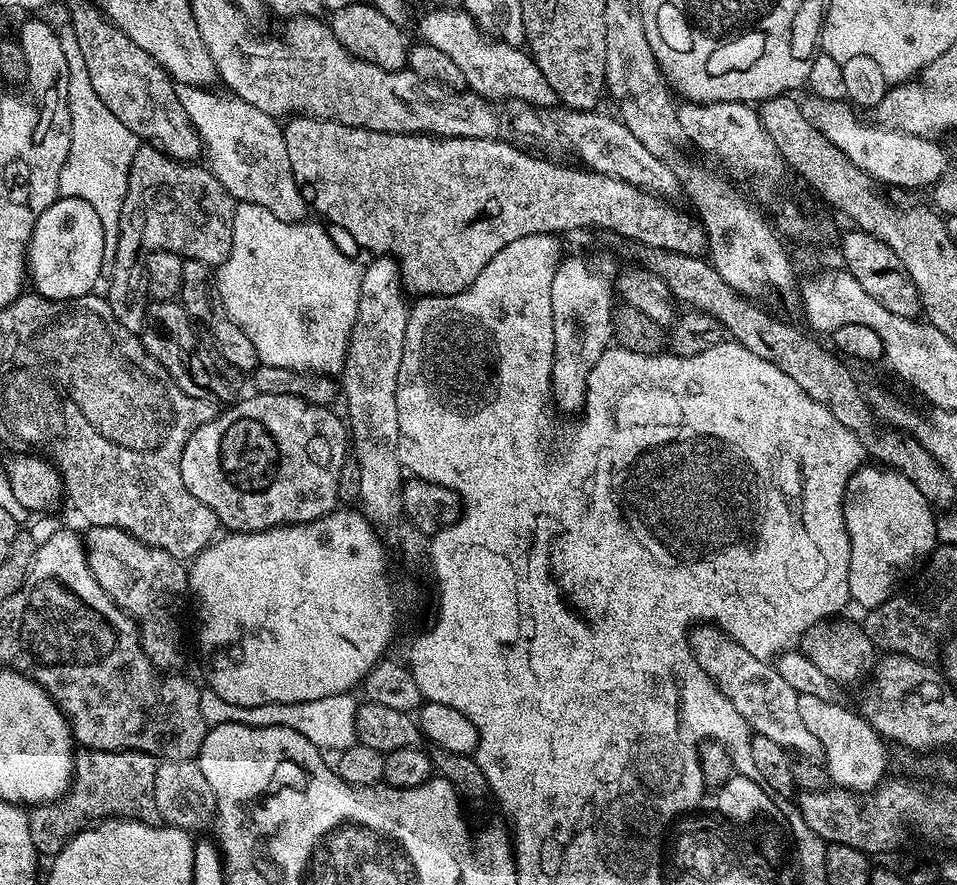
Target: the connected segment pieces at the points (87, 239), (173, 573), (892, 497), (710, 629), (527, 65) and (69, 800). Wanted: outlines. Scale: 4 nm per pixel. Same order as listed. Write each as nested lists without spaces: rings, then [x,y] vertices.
[[[73,196],[57,198],[38,218],[28,243],[26,272],[30,277],[30,284],[36,287],[33,288],[35,295],[44,296],[47,300],[57,302],[89,295],[95,289],[92,287],[100,280],[103,249],[102,222],[98,222],[98,214],[94,214],[94,208],[88,202],[82,202],[82,198],[74,198]]]
[[[98,526],[97,528],[89,527],[87,529],[88,536],[83,537],[84,552],[88,555],[88,565],[90,566],[90,574],[94,574],[94,578],[98,582],[98,586],[102,586],[102,590],[106,590],[109,600],[113,600],[119,608],[123,608],[138,625],[138,631],[140,633],[140,644],[144,647],[144,652],[150,658],[150,662],[157,670],[174,670],[174,668],[182,662],[182,628],[180,626],[182,622],[182,614],[186,608],[186,598],[188,599],[190,589],[188,587],[188,571],[185,563],[174,558],[173,555],[168,554],[165,551],[158,550],[154,546],[150,546],[146,542],[142,542],[138,538],[134,538],[129,532],[123,532],[120,528],[114,526]]]
[[[861,466],[852,475],[844,491],[844,530],[850,542],[850,600],[853,605],[861,604],[864,610],[882,606],[882,602],[895,596],[901,585],[923,565],[938,546],[938,516],[928,500],[922,498],[922,490],[918,490],[918,486],[914,486],[914,482],[910,482],[910,478],[900,472],[884,466],[868,467]]]
[[[715,625],[693,627],[689,631],[689,644],[692,653],[695,654],[695,660],[702,667],[703,672],[714,681],[716,688],[734,706],[738,714],[746,719],[749,728],[755,735],[773,739],[774,742],[795,755],[800,754],[806,758],[814,759],[816,762],[823,761],[824,751],[821,744],[814,734],[810,734],[810,730],[807,730],[803,725],[802,718],[799,717],[797,692],[782,680],[781,675],[771,663],[750,654],[745,647],[737,643],[736,640],[730,639]]]
[[[436,8],[424,16],[420,24],[420,40],[442,50],[462,70],[464,84],[483,100],[524,100],[525,105],[534,108],[555,109],[558,101],[546,74],[538,70],[531,55],[523,47],[503,44],[485,36],[470,13],[456,8]]]
[[[81,747],[72,761],[72,784],[58,800],[35,805],[28,812],[30,842],[45,858],[58,856],[85,828],[105,820],[135,820],[138,824],[161,823],[154,803],[154,776],[157,757],[138,750],[98,750]]]

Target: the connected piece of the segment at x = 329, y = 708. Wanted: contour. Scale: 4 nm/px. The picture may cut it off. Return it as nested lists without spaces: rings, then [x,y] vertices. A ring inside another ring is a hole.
[[[211,690],[200,693],[200,705],[202,706],[202,718],[210,726],[218,724],[245,724],[255,728],[266,726],[282,726],[290,730],[298,730],[302,738],[310,741],[315,748],[328,754],[339,754],[351,748],[357,743],[356,739],[356,710],[358,700],[352,694],[334,694],[326,698],[318,698],[310,702],[298,702],[297,704],[267,704],[266,706],[234,706]]]

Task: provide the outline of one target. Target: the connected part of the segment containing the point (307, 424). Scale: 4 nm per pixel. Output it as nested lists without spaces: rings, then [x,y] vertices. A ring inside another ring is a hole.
[[[262,393],[252,394],[249,400],[227,408],[190,434],[186,450],[182,450],[180,469],[186,490],[198,502],[210,506],[229,533],[264,532],[283,524],[309,524],[336,511],[338,478],[344,460],[350,455],[350,432],[331,407],[314,405],[300,396]]]

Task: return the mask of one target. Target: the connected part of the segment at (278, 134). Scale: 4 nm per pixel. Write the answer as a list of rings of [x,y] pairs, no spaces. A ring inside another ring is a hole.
[[[184,86],[179,89],[182,110],[186,110],[186,118],[200,135],[203,155],[208,156],[208,164],[216,175],[215,183],[225,188],[233,200],[241,204],[262,206],[262,210],[270,210],[274,218],[282,218],[291,224],[303,221],[306,201],[300,193],[300,183],[294,178],[294,170],[290,170],[290,158],[286,154],[286,138],[281,121],[270,114],[262,114],[250,102],[242,102],[237,96],[225,94],[223,91],[212,92],[211,87],[194,88]]]

